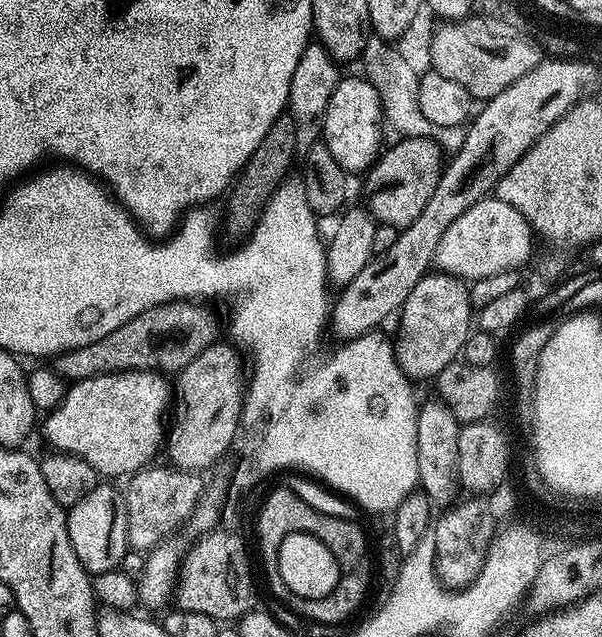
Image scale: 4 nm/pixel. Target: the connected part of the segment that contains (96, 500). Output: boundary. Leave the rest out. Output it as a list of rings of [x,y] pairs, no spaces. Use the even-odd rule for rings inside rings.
[[[100,482],[89,493],[77,501],[77,505],[66,508],[67,512],[67,528],[69,529],[69,541],[73,541],[73,553],[77,553],[77,561],[81,561],[81,565],[92,576],[100,575],[106,571],[114,571],[122,568],[123,558],[129,550],[127,545],[127,518],[125,517],[125,501],[123,495],[115,487],[110,487],[110,482]]]

